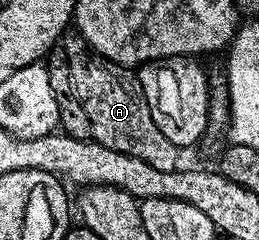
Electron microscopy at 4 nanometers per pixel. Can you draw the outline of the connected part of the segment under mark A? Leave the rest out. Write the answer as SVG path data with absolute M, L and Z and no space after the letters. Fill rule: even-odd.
M65 33L62 48L66 52L70 68L72 93L86 111L86 120L90 120L91 141L113 149L114 152L144 160L146 164L158 168L161 172L177 169L179 162L176 161L182 154L181 147L170 144L170 140L166 140L166 135L160 131L158 124L154 124L154 116L137 79L133 75L131 78L128 75L131 73L125 67L97 54L79 33Z

